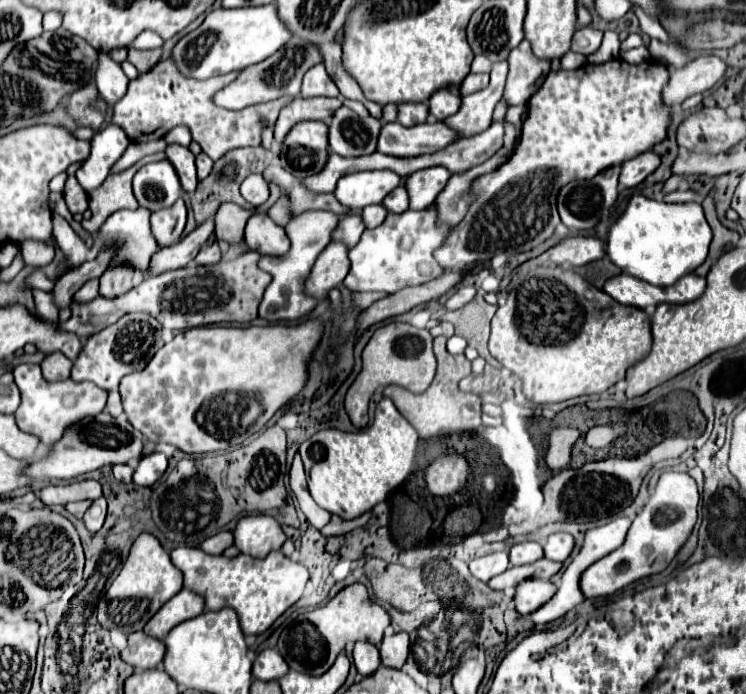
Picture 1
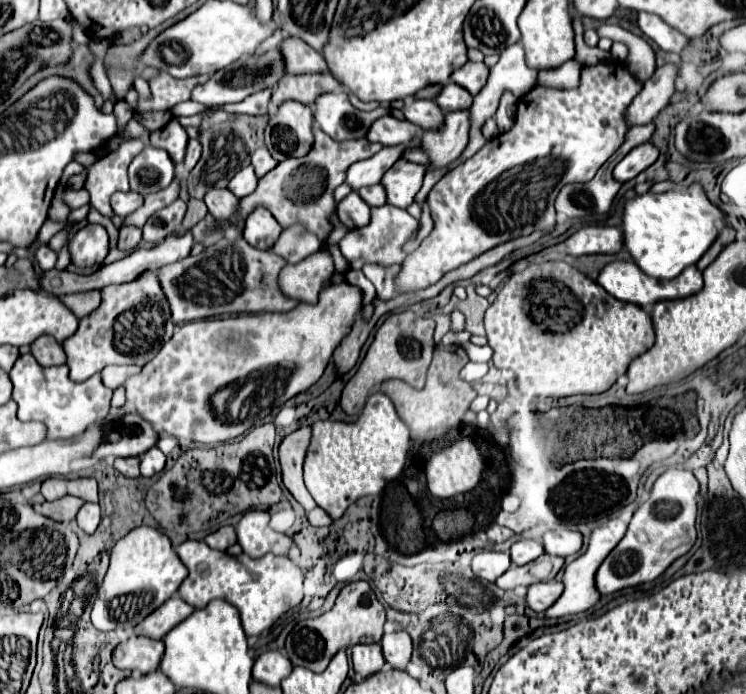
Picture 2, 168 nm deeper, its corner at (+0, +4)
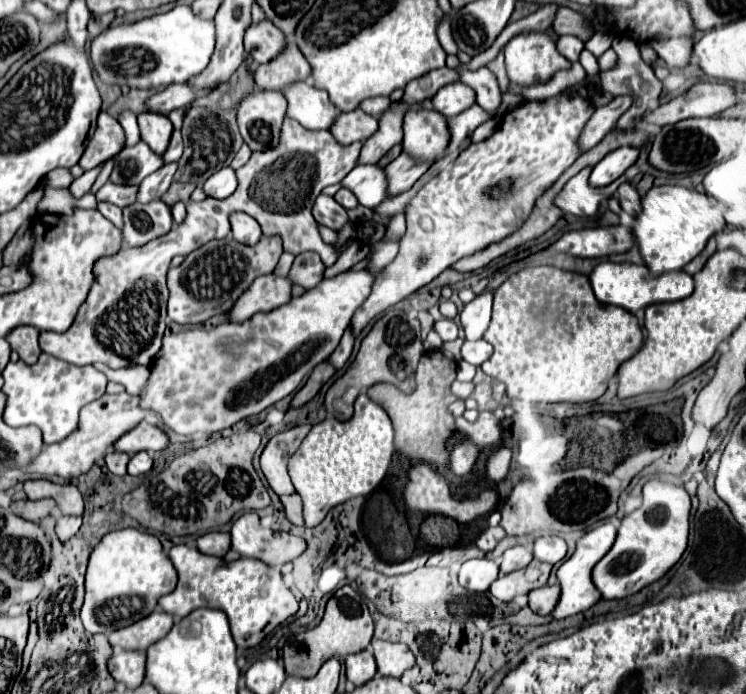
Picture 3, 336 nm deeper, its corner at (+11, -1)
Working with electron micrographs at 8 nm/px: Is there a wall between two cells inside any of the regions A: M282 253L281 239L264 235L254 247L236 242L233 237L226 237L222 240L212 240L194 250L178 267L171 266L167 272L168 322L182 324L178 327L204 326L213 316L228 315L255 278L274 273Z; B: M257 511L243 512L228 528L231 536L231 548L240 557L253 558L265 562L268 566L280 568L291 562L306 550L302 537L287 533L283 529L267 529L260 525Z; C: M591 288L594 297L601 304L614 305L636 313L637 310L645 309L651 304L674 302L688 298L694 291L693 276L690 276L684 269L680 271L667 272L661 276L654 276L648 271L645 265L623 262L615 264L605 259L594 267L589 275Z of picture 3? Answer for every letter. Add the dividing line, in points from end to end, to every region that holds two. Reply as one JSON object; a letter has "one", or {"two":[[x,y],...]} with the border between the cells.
{"A":"one","B":"one","C":"one"}

